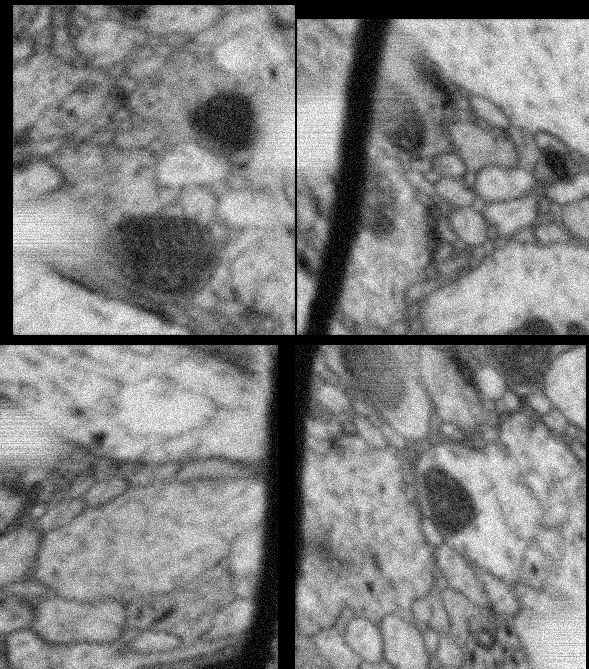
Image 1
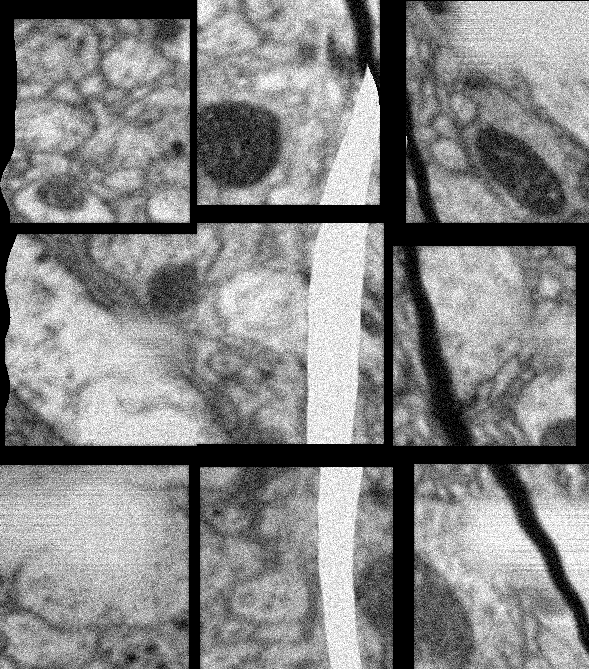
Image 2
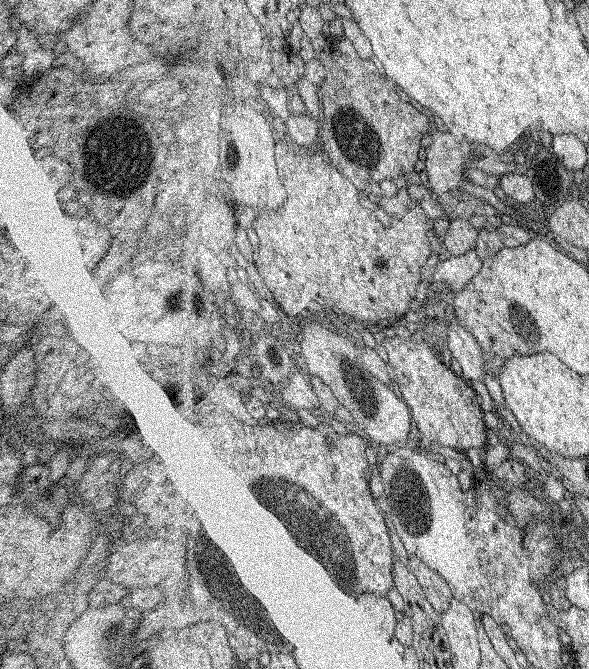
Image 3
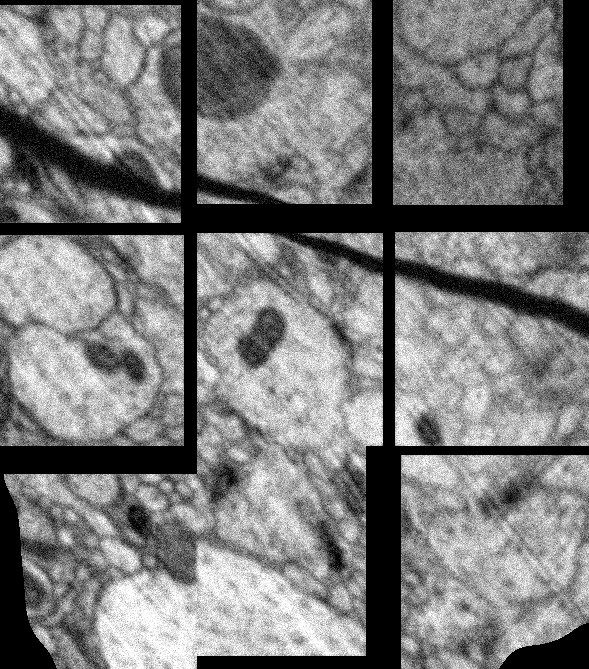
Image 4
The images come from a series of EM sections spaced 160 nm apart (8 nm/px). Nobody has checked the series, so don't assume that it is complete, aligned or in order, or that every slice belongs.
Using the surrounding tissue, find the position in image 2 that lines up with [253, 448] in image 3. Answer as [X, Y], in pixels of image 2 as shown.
[368, 514]

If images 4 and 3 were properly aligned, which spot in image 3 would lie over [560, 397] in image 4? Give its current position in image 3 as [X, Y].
[88, 135]

